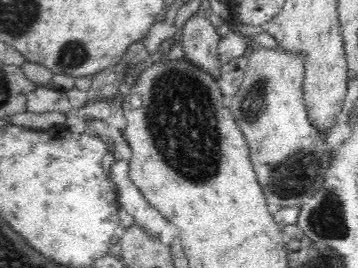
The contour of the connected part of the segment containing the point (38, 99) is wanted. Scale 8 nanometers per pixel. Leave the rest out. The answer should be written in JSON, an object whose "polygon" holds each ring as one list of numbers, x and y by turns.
{"polygon":[[43,85,37,87,27,96,27,112,44,114,51,112,67,113,73,111,69,99,61,89,46,88]]}

